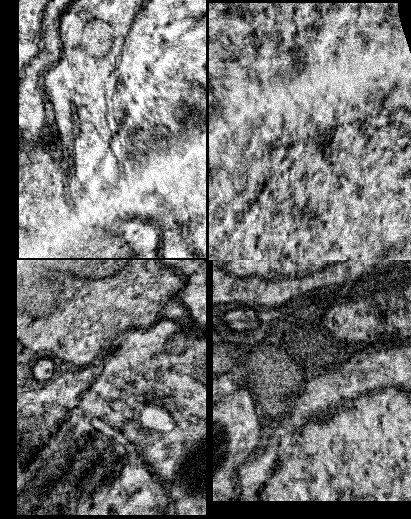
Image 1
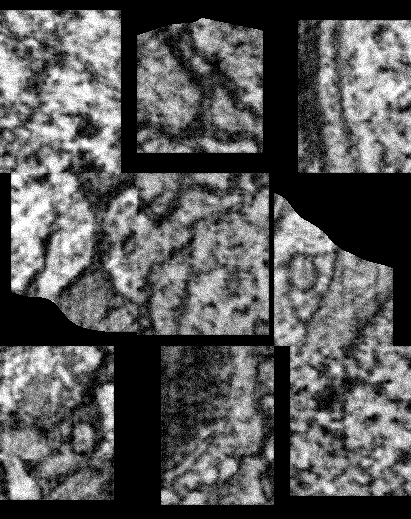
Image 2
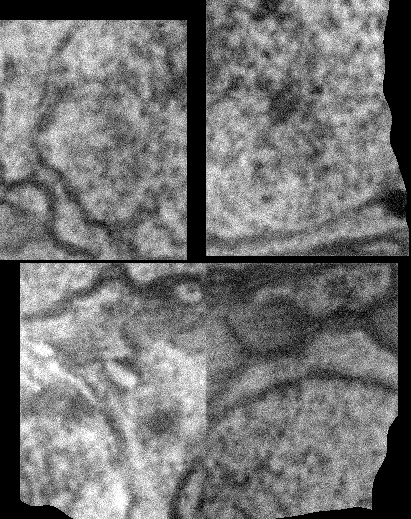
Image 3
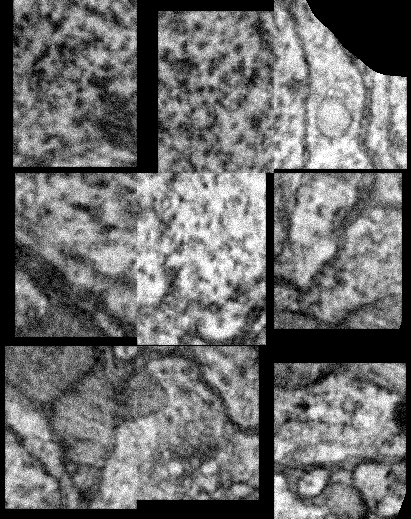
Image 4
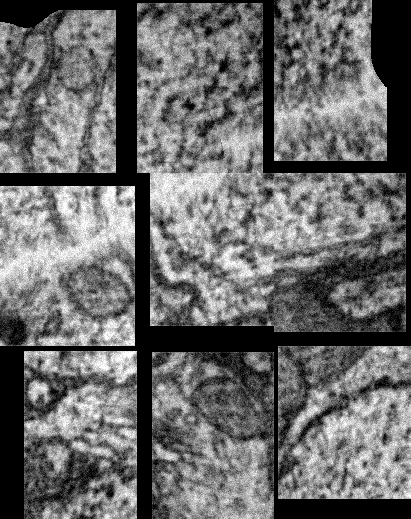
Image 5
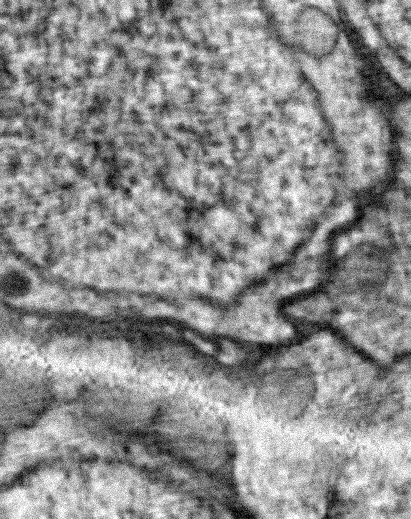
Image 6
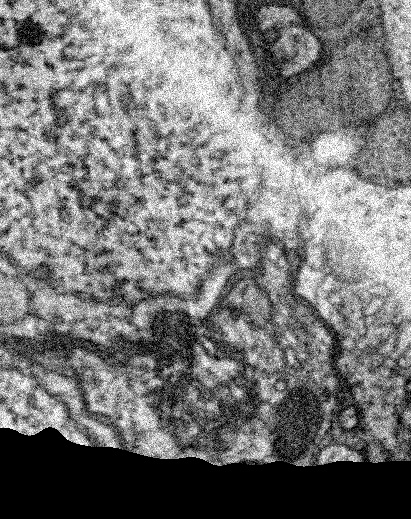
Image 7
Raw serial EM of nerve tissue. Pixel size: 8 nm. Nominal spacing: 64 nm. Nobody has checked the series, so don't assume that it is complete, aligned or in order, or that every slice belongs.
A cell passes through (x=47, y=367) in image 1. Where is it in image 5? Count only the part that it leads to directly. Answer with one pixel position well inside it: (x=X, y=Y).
(x=39, y=392)

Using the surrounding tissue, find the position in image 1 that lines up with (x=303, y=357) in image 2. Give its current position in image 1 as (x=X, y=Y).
(x=296, y=182)

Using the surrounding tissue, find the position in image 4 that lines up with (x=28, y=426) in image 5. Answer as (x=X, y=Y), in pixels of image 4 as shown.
(x=316, y=514)

